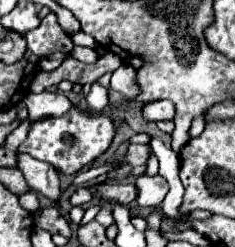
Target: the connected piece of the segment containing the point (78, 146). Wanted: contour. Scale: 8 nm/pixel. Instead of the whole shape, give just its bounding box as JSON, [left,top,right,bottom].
[18,107,114,173]

